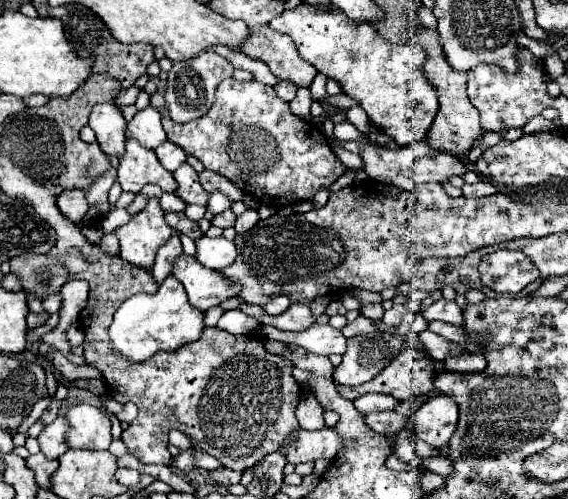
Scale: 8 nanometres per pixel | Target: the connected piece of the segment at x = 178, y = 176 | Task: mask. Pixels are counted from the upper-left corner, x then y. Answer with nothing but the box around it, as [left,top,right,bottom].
[173,164,209,206]

